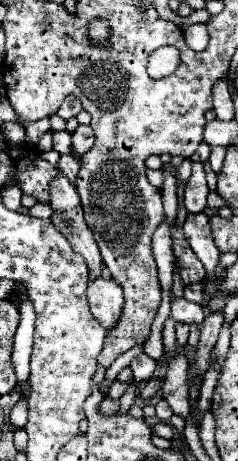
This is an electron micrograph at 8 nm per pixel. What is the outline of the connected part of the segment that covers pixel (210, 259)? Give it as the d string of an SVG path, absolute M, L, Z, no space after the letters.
M187 214L187 220L183 224L183 232L185 232L185 238L187 238L191 250L203 262L207 274L204 281L205 290L209 294L213 294L214 271L221 252L219 252L219 248L215 248L209 218L205 214Z

